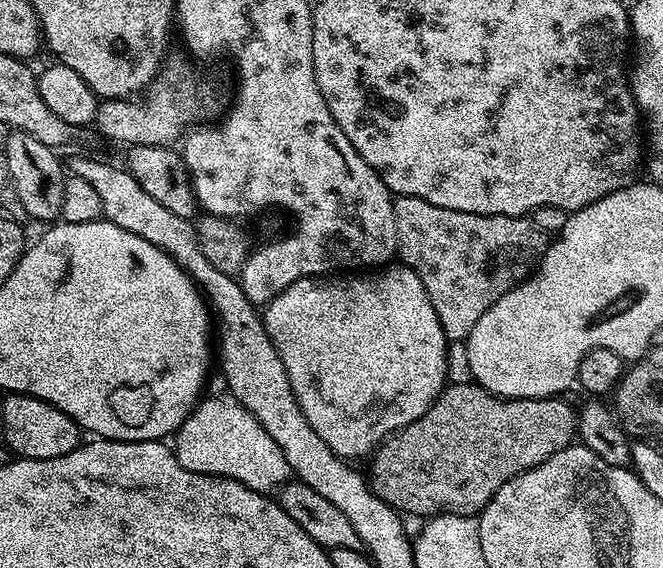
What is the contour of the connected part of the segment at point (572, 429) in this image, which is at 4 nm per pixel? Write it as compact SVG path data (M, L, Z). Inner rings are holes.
M475 382L449 383L422 418L389 436L376 449L370 460L370 487L391 508L409 517L476 516L483 512L490 498L506 486L506 482L538 467L577 439L577 413L577 409L572 409L564 398L506 400L503 396L487 392Z

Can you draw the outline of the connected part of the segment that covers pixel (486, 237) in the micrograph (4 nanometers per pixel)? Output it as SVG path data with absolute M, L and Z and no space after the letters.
M396 196L392 205L399 259L404 259L401 261L422 278L422 286L426 286L426 294L430 294L434 314L438 314L438 322L442 322L442 330L449 341L467 341L478 318L482 318L482 314L486 314L502 294L528 279L544 256L545 233L538 231L531 219L523 216L483 216L462 210L446 210L413 196Z

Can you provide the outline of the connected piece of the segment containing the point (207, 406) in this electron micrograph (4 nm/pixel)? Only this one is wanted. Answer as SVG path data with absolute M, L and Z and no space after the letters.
M231 394L201 399L182 426L176 429L175 440L174 451L178 462L191 472L225 476L265 494L289 483L286 454L282 454L278 442L262 430L258 418L254 418L254 414L250 414L250 410L246 410L246 406L242 406L242 402L235 400Z

